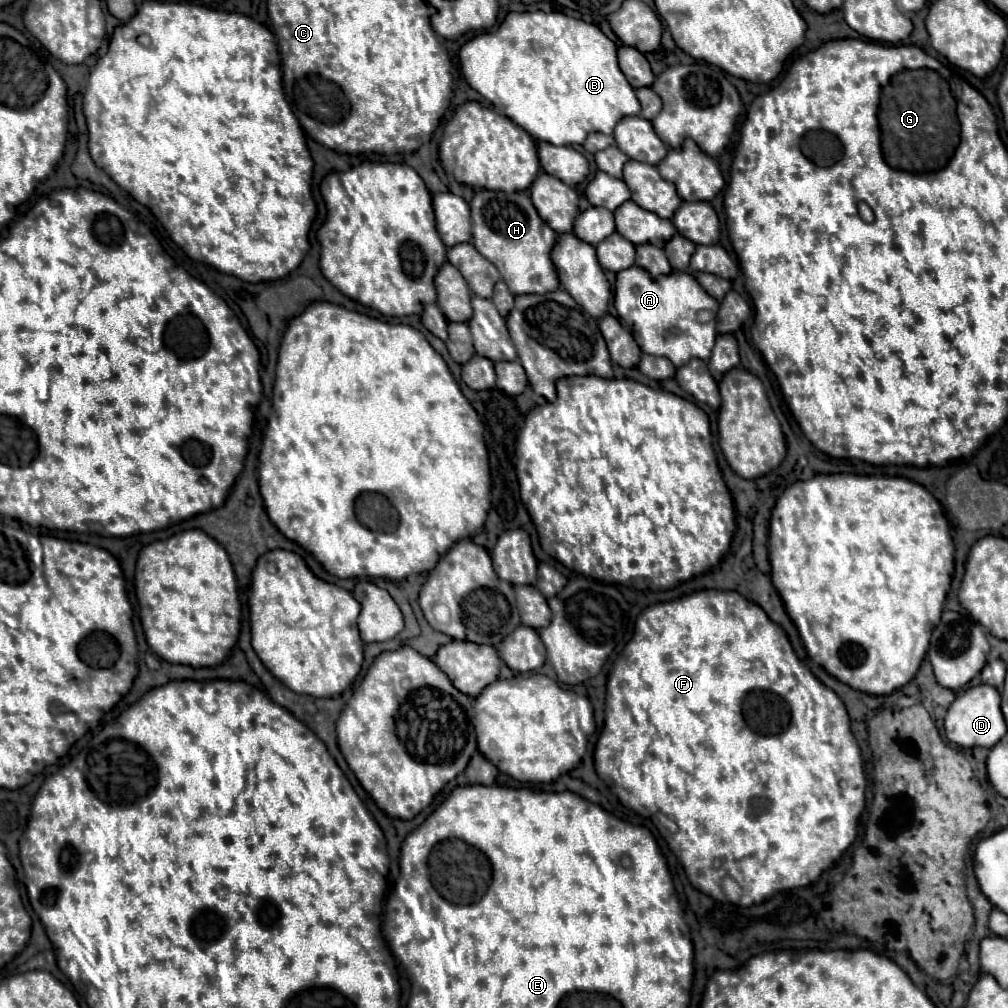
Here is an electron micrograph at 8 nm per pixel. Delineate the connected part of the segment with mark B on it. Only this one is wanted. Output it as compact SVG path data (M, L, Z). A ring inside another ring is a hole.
M560 11L508 13L496 29L464 43L458 55L466 83L536 141L578 145L594 131L612 135L622 117L640 113L640 101L618 67L616 45L596 25Z

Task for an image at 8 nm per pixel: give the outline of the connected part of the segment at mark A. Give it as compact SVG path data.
M640 265L622 269L616 273L614 307L644 353L668 357L676 367L692 357L710 359L720 303L702 289L692 273L670 271L668 275L652 275Z

